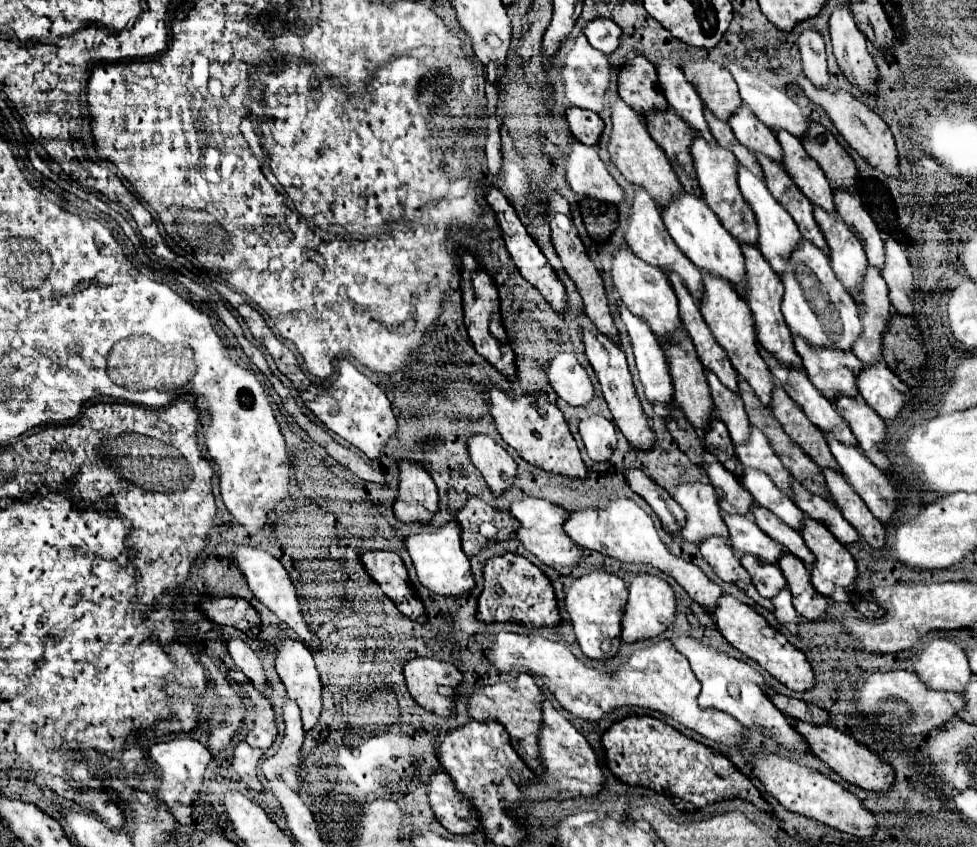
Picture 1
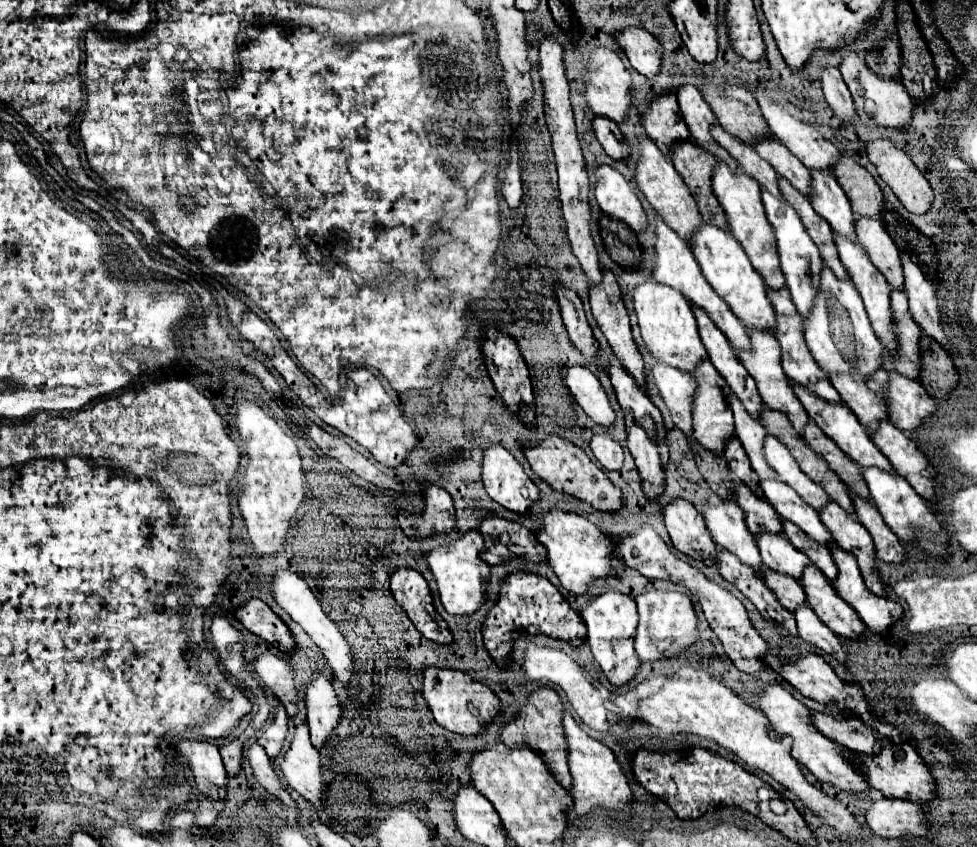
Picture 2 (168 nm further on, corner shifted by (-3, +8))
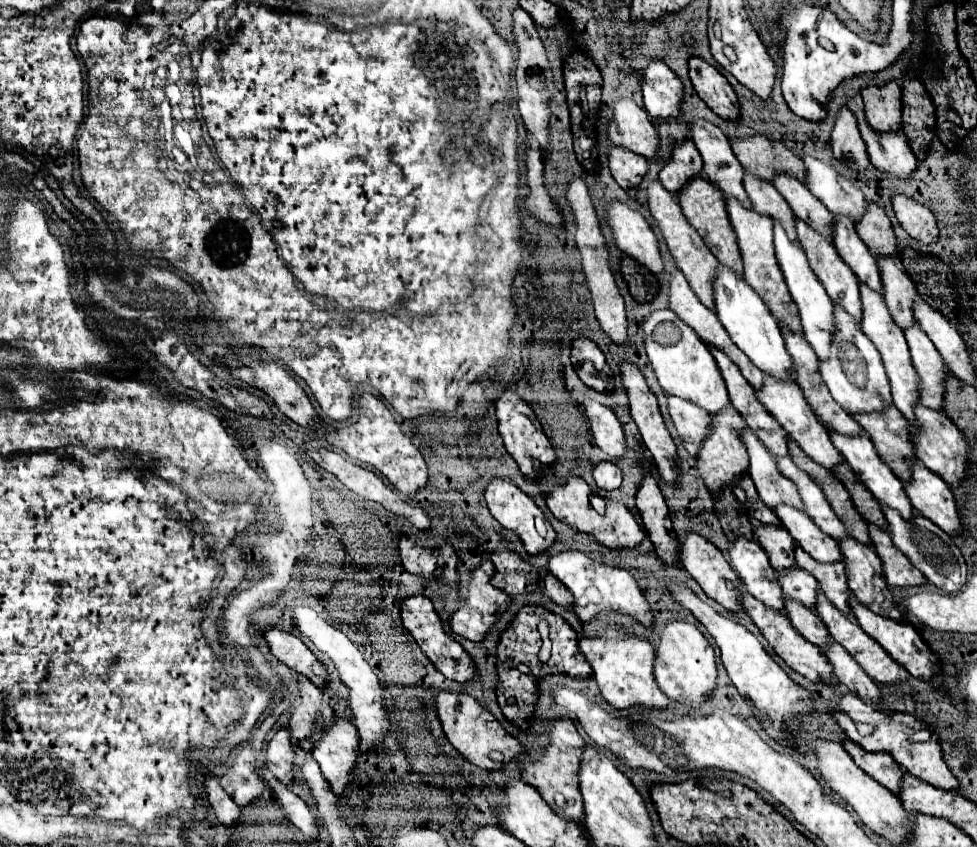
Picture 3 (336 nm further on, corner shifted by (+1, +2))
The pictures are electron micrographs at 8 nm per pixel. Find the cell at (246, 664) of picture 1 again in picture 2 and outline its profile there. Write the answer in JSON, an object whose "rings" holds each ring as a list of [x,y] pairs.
{"rings":[[[261,654],[253,662],[253,666],[255,666],[255,672],[261,676],[263,684],[271,688],[281,700],[281,704],[287,708],[287,714],[295,718],[297,716],[297,708],[295,708],[297,688],[295,688],[293,668],[285,660],[273,654]]]}

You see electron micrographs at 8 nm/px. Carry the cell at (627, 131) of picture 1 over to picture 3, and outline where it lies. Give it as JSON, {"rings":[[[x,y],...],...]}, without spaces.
{"rings":[[[659,178],[651,180],[647,186],[647,206],[651,216],[655,218],[659,230],[663,232],[663,238],[669,246],[671,256],[675,258],[675,264],[679,266],[679,270],[685,274],[687,282],[693,286],[693,292],[703,298],[705,304],[709,304],[709,308],[713,308],[713,290],[709,290],[709,274],[713,274],[713,266],[717,266],[717,258],[711,254],[711,250],[705,246],[705,242],[701,240],[701,236],[697,234],[697,230],[687,222],[687,218],[681,212],[681,206],[675,198],[675,194],[671,194]]]}

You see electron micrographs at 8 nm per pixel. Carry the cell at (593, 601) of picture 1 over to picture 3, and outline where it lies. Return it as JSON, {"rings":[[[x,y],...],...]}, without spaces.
{"rings":[[[607,624],[607,628],[595,636],[581,638],[579,646],[593,668],[593,676],[601,688],[603,698],[611,706],[629,708],[633,704],[645,704],[653,708],[667,708],[671,704],[653,678],[653,646],[649,640],[639,638],[637,634],[627,632],[617,624]]]}

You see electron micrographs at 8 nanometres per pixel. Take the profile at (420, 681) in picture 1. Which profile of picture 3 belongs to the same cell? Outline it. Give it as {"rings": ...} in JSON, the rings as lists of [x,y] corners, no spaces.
{"rings":[[[439,690],[435,696],[435,708],[437,716],[441,720],[443,732],[447,740],[475,766],[487,768],[487,770],[497,770],[503,766],[503,762],[509,762],[511,758],[523,754],[521,744],[505,732],[505,728],[499,724],[499,720],[483,708],[477,698],[463,694],[463,692],[453,692],[453,690]]]}

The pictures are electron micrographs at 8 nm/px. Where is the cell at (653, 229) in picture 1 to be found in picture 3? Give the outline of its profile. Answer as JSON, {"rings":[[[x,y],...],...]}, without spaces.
{"rings":[[[673,270],[673,272],[671,272],[671,280],[669,280],[669,308],[671,308],[683,322],[687,322],[687,324],[699,334],[701,340],[705,340],[707,344],[713,344],[713,346],[717,346],[719,350],[723,350],[723,352],[739,366],[741,374],[747,378],[747,382],[749,382],[753,388],[761,386],[761,382],[763,382],[763,372],[733,344],[733,340],[729,338],[729,334],[727,334],[727,330],[725,330],[725,326],[719,322],[715,310],[707,308],[707,306],[697,298],[697,294],[691,290],[691,286],[689,286],[689,282],[685,280],[685,276],[683,276],[681,270]]]}

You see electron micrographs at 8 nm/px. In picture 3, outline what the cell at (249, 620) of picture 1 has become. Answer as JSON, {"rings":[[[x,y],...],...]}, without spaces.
{"rings":[[[269,628],[265,630],[265,640],[273,652],[283,664],[287,664],[291,670],[307,676],[317,688],[325,684],[327,672],[323,664],[313,656],[313,652],[293,634],[279,630],[279,628]]]}

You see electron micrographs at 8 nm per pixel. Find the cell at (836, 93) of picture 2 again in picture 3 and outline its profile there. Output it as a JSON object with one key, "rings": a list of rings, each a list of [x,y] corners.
{"rings":[[[839,108],[837,120],[831,132],[831,146],[837,158],[853,160],[859,170],[869,166],[869,156],[865,154],[865,142],[857,130],[857,120],[849,112],[849,108]]]}

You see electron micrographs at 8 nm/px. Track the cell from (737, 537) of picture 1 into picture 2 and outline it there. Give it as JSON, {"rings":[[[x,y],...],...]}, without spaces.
{"rings":[[[761,532],[755,536],[755,540],[757,540],[757,546],[761,550],[763,564],[773,572],[787,574],[787,576],[799,580],[803,576],[803,568],[811,564],[803,552],[795,550],[789,544],[785,534]]]}

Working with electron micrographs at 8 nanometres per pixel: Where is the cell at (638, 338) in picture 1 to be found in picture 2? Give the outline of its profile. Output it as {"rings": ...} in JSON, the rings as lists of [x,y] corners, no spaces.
{"rings":[[[655,362],[653,378],[671,412],[673,424],[681,428],[685,436],[691,436],[693,434],[691,408],[697,390],[697,380],[691,374],[679,372],[677,368],[671,368],[663,362]]]}

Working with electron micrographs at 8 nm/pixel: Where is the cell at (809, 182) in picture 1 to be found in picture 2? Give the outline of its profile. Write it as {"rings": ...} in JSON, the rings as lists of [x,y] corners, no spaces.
{"rings":[[[813,170],[811,176],[813,176],[813,194],[809,202],[815,208],[815,212],[829,222],[833,232],[857,242],[855,214],[851,212],[851,204],[839,182],[825,172]]]}

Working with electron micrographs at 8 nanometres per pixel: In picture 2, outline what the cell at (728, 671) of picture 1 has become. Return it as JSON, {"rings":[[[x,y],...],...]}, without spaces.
{"rings":[[[765,684],[763,688],[765,690],[759,696],[759,706],[761,706],[763,714],[769,718],[771,726],[775,730],[771,736],[783,736],[783,734],[791,736],[793,738],[793,756],[799,764],[807,766],[809,772],[817,780],[827,782],[837,790],[843,790],[843,792],[849,792],[849,794],[855,794],[855,796],[871,792],[865,776],[861,776],[861,772],[857,772],[857,768],[853,768],[853,764],[849,764],[849,756],[853,756],[853,752],[843,748],[841,744],[837,744],[835,740],[829,740],[827,736],[823,736],[815,728],[813,714],[803,702],[795,700],[781,684]]]}

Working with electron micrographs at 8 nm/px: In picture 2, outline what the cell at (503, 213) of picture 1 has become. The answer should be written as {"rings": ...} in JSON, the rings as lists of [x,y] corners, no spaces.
{"rings":[[[557,286],[557,298],[559,298],[561,316],[563,316],[565,328],[569,332],[571,344],[587,360],[593,360],[597,356],[599,342],[593,338],[593,332],[591,332],[591,328],[589,328],[589,324],[585,320],[585,312],[583,312],[583,304],[581,304],[579,296],[575,292],[571,292],[569,288]]]}

